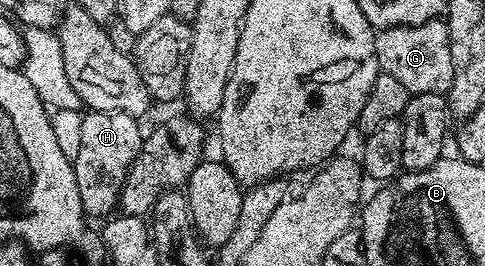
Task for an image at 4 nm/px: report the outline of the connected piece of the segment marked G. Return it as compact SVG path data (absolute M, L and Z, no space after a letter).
M445 19L420 22L416 26L392 26L383 28L375 35L376 58L384 74L392 74L412 94L441 92L452 86L452 46L450 31Z

